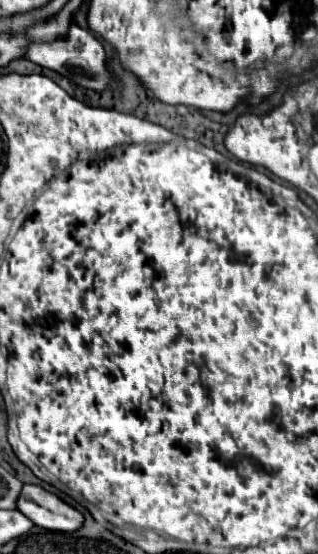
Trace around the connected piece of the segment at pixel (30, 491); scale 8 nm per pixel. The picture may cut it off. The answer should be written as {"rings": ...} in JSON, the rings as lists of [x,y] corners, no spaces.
{"rings":[[[23,485],[17,509],[23,511],[37,527],[47,531],[77,531],[83,525],[83,515],[79,511],[39,485]]]}

